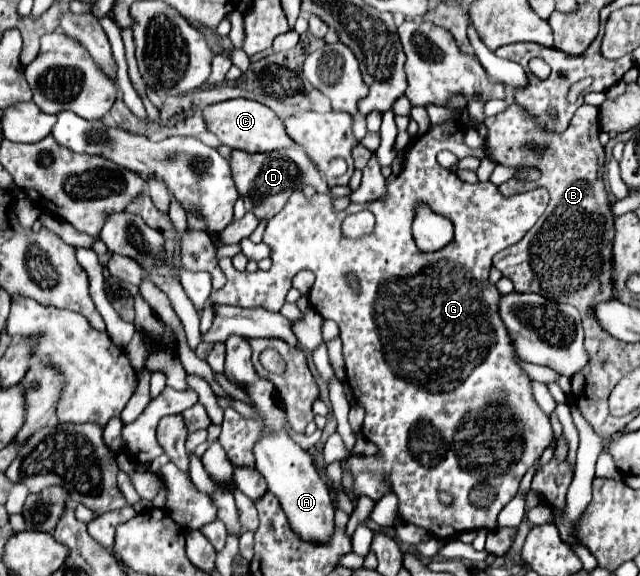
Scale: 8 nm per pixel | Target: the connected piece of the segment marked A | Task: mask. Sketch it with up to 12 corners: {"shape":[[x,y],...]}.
{"shape":[[246,337],[226,339],[224,375],[264,415],[256,469],[288,523],[328,543],[334,508],[312,457],[284,431],[276,389]]}

